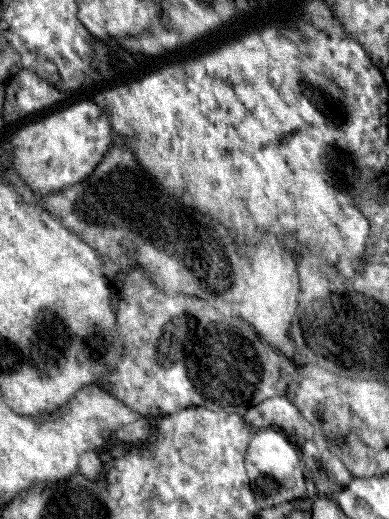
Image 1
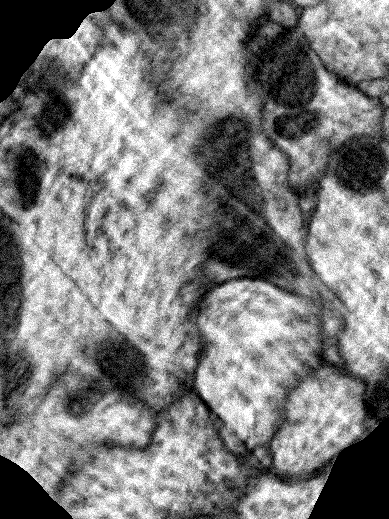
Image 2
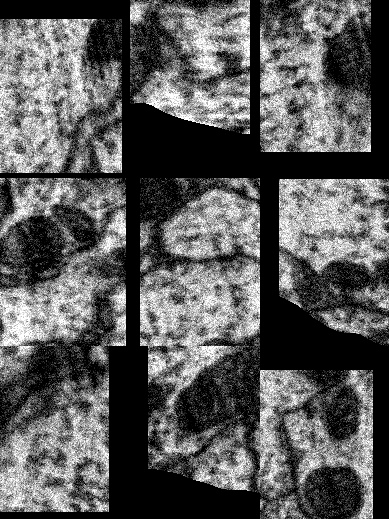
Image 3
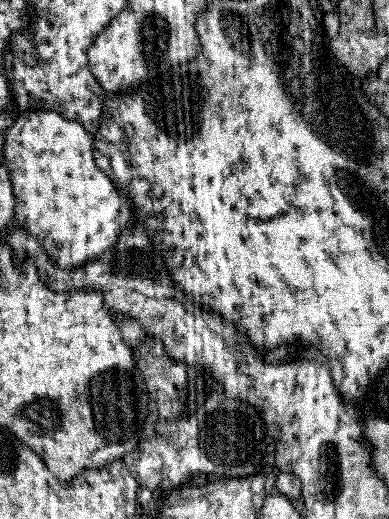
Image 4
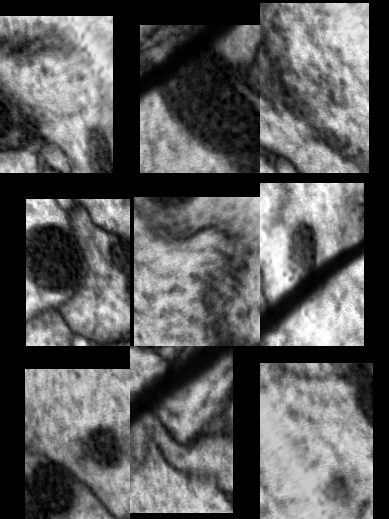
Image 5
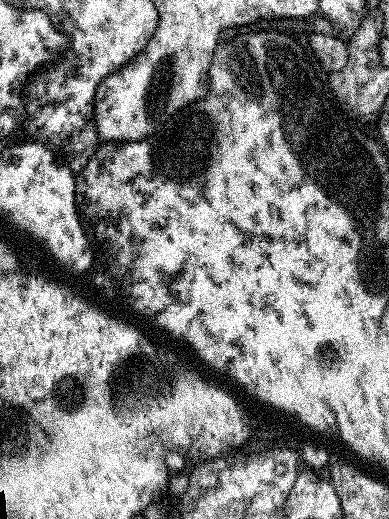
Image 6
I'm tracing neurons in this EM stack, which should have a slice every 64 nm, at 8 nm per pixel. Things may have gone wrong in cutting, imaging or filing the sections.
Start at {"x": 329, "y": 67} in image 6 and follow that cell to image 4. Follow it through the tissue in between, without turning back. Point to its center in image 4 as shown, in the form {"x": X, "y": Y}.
{"x": 332, "y": 20}

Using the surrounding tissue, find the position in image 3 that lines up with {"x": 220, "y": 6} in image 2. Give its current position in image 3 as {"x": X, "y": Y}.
{"x": 11, "y": 321}

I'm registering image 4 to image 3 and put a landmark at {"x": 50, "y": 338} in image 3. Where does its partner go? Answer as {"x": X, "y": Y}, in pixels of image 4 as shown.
{"x": 329, "y": 389}

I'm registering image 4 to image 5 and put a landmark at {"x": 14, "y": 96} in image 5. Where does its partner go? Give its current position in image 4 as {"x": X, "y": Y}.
{"x": 261, "y": 413}

